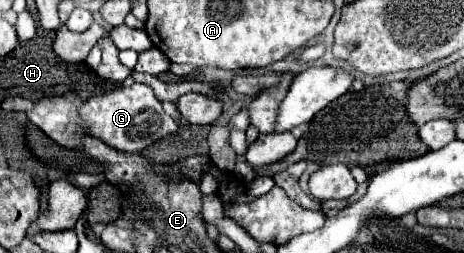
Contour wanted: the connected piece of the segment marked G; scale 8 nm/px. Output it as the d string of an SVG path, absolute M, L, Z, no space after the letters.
M134 83L132 87L122 87L100 97L92 97L82 105L80 115L90 125L92 137L102 139L106 145L128 153L138 153L166 133L178 129L176 121L164 113L162 103L156 99L152 87L144 83Z

